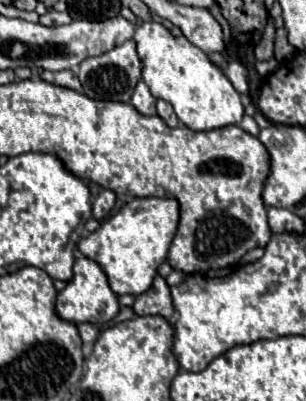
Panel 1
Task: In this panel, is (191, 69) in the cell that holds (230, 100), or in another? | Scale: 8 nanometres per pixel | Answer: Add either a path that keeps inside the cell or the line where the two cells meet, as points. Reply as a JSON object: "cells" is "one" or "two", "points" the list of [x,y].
{"cells":"one","points":[[232,102],[230,109],[217,97]]}

